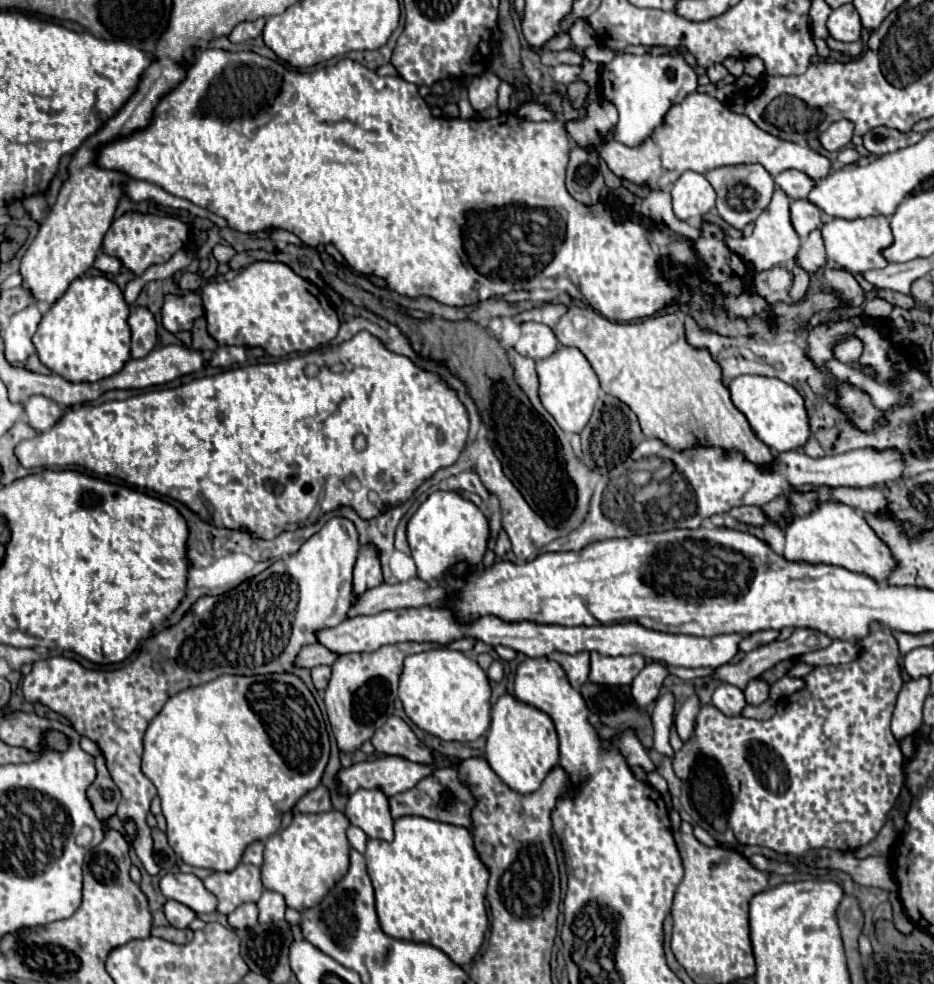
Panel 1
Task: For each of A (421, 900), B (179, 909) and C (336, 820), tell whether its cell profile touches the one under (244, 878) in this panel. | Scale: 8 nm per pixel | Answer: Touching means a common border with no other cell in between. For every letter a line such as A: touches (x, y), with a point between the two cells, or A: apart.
A: apart
B: apart
C: touches (261, 878)

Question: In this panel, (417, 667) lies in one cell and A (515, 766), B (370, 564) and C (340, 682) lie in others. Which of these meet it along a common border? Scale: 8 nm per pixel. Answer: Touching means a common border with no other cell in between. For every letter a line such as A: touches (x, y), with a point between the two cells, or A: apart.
A: touches (490, 717)
B: apart
C: touches (421, 652)

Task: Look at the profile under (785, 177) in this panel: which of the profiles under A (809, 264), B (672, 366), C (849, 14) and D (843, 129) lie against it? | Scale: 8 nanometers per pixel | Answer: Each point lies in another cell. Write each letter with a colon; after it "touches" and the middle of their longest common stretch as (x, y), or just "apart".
A: apart
B: apart
C: apart
D: apart

